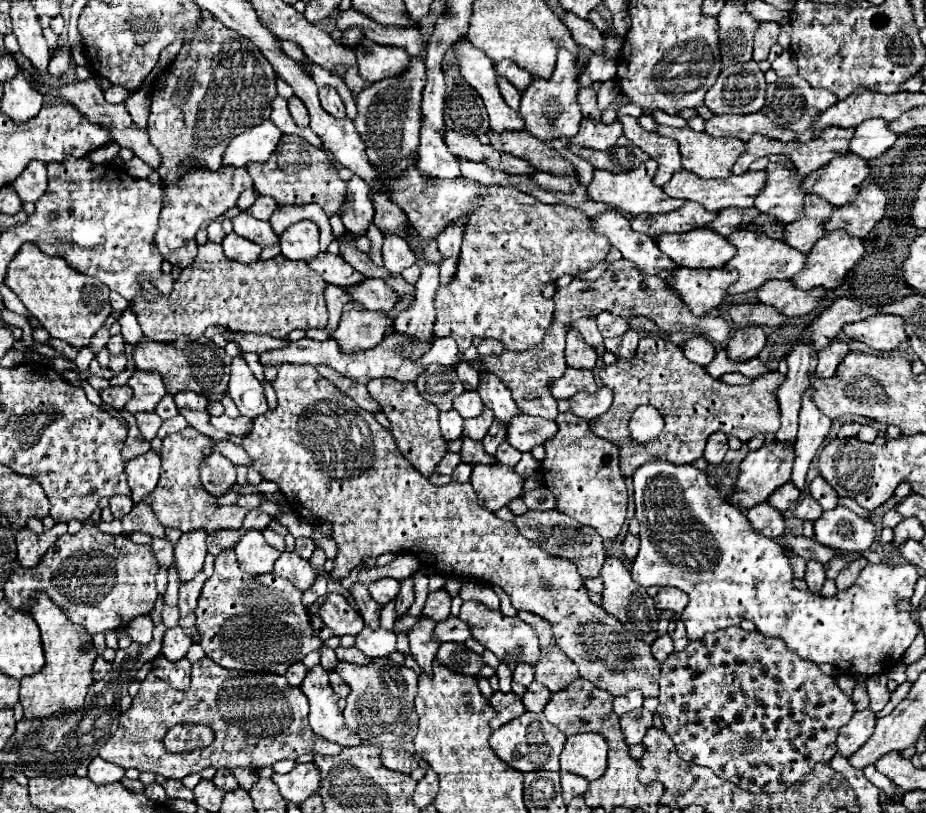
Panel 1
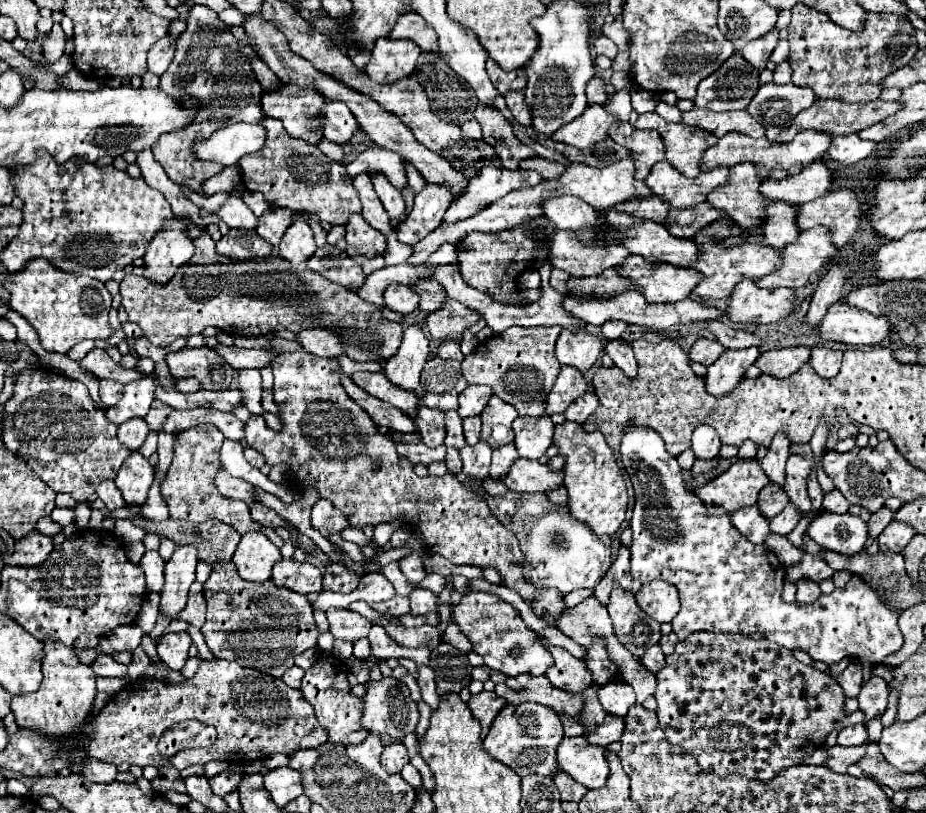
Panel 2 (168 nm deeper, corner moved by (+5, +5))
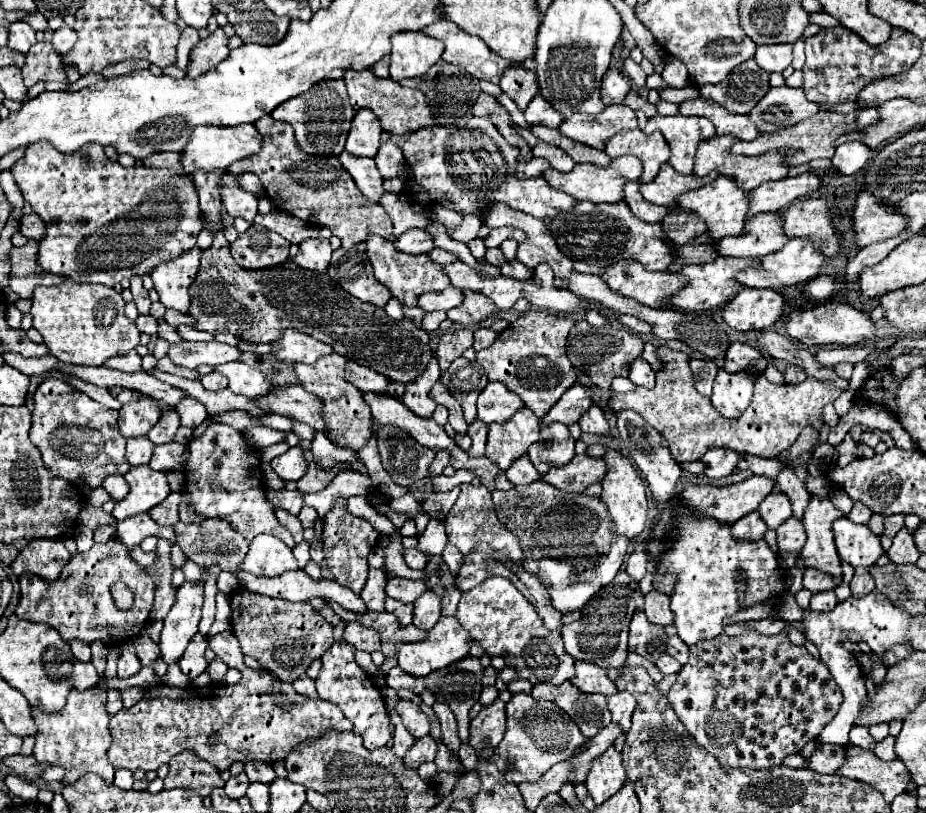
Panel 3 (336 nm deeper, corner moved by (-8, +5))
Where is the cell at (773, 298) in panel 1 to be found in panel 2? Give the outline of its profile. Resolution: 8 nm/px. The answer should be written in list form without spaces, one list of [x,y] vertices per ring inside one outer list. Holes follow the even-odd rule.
[[[741,281],[739,287],[731,293],[725,315],[733,323],[777,323],[785,319],[793,309],[793,291],[791,289],[759,289],[755,281]]]

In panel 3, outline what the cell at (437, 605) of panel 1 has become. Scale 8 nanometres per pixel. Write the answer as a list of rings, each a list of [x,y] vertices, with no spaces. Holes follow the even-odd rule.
[[[426,591],[414,601],[414,625],[420,629],[432,629],[440,619],[440,597],[434,591]]]

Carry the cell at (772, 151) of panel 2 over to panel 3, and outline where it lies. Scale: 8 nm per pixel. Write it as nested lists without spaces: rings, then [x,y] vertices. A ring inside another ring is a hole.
[[[714,135],[712,139],[700,143],[700,151],[696,151],[696,175],[704,177],[710,171],[718,171],[720,175],[732,175],[734,179],[738,179],[738,187],[744,187],[746,191],[752,191],[754,187],[762,185],[764,181],[776,181],[776,179],[784,179],[788,177],[788,151],[784,155],[778,151],[770,151],[766,155],[758,155],[758,157],[744,157],[744,155],[734,155],[730,153],[732,145],[738,139],[734,135]]]

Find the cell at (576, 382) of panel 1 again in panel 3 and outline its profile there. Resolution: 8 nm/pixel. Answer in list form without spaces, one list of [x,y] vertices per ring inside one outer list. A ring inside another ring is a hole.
[[[576,381],[564,395],[562,399],[548,411],[548,415],[544,415],[544,425],[560,421],[564,425],[572,425],[578,423],[578,419],[582,417],[582,413],[592,405],[592,391],[588,385]]]

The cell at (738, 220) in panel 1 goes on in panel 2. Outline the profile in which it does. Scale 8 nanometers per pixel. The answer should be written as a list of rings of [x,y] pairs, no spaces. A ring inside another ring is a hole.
[[[701,203],[701,205],[695,205],[695,207],[687,207],[687,209],[671,207],[667,221],[665,221],[665,227],[671,235],[675,235],[679,239],[689,239],[699,229],[707,227],[711,221],[715,221],[723,215],[725,213],[721,213],[721,211],[713,211],[709,207],[709,203]]]

